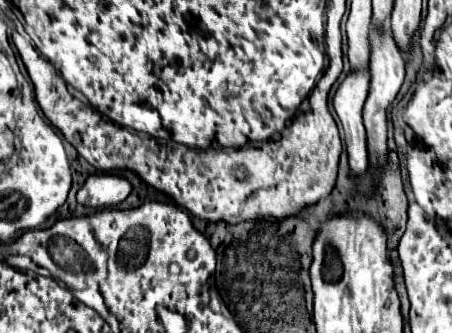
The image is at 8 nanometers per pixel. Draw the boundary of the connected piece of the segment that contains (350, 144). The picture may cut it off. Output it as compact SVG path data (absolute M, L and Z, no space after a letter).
M351 71L339 85L333 107L345 131L345 147L349 155L349 169L355 179L363 177L369 169L367 163L367 141L363 127L363 103L369 91L369 71Z

